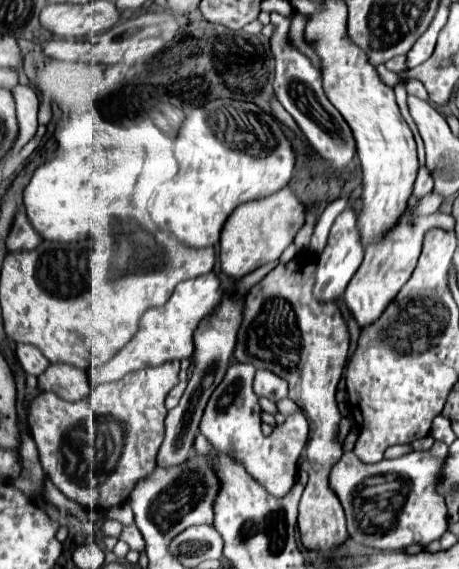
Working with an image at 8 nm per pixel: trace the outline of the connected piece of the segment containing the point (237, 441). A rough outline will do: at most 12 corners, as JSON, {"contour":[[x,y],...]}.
{"contour":[[234,363],[200,433],[242,459],[270,495],[297,480],[302,413],[264,437],[256,367]]}

